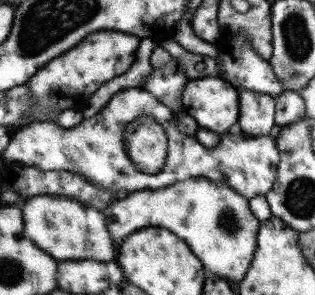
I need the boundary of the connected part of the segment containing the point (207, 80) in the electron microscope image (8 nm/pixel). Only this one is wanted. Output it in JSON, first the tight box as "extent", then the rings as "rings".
{"extent":[181,76,238,133],"rings":[[[204,76],[186,81],[181,91],[182,114],[188,115],[198,127],[226,133],[238,118],[238,92],[222,77]]]}

